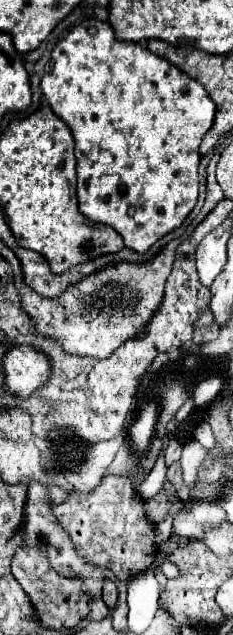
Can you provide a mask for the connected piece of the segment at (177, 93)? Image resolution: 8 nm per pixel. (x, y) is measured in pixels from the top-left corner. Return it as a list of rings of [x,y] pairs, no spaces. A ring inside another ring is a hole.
[[[97,18],[83,20],[77,28],[73,28],[69,32],[67,38],[63,38],[61,42],[57,42],[57,46],[51,52],[51,60],[53,60],[53,64],[51,64],[51,70],[41,80],[41,90],[43,90],[43,96],[47,98],[49,106],[53,108],[53,112],[69,126],[69,130],[73,132],[73,138],[75,138],[79,210],[91,222],[99,222],[99,224],[107,224],[107,226],[115,228],[123,236],[127,248],[133,248],[135,252],[147,252],[161,236],[165,236],[173,228],[181,226],[183,220],[187,218],[187,214],[197,204],[197,190],[199,190],[199,178],[197,178],[199,144],[201,144],[203,136],[207,134],[207,130],[213,126],[213,120],[215,120],[215,102],[209,98],[209,94],[205,92],[205,88],[201,84],[197,84],[189,76],[185,76],[179,68],[175,68],[167,60],[161,60],[159,56],[151,54],[141,44],[121,44],[115,38],[113,28],[107,22],[101,22]]]

